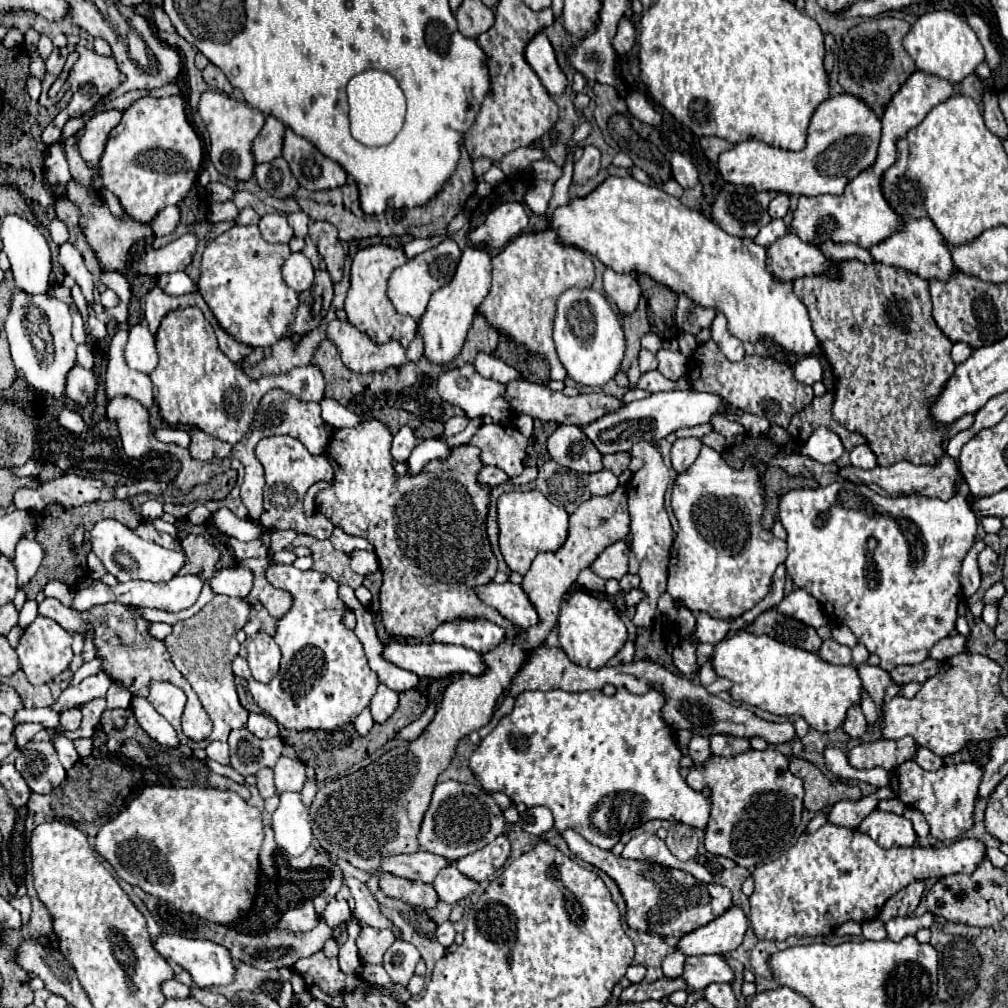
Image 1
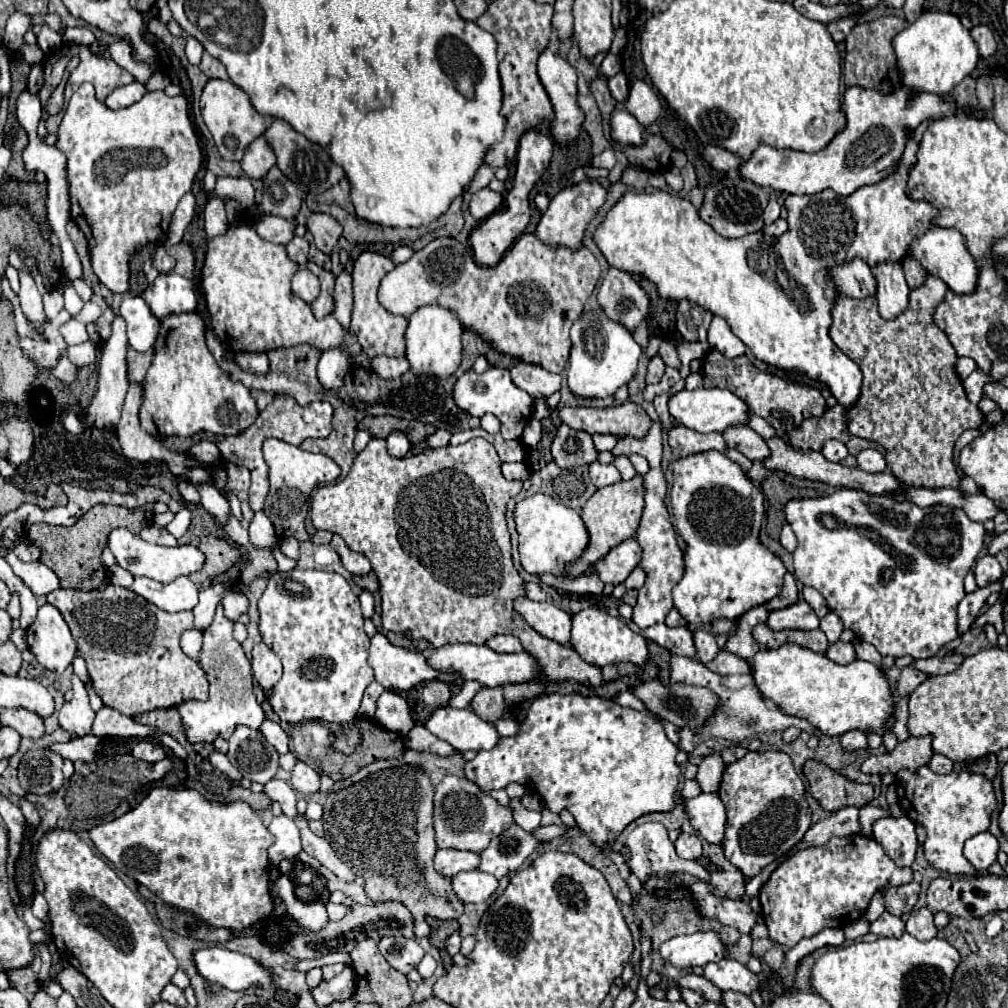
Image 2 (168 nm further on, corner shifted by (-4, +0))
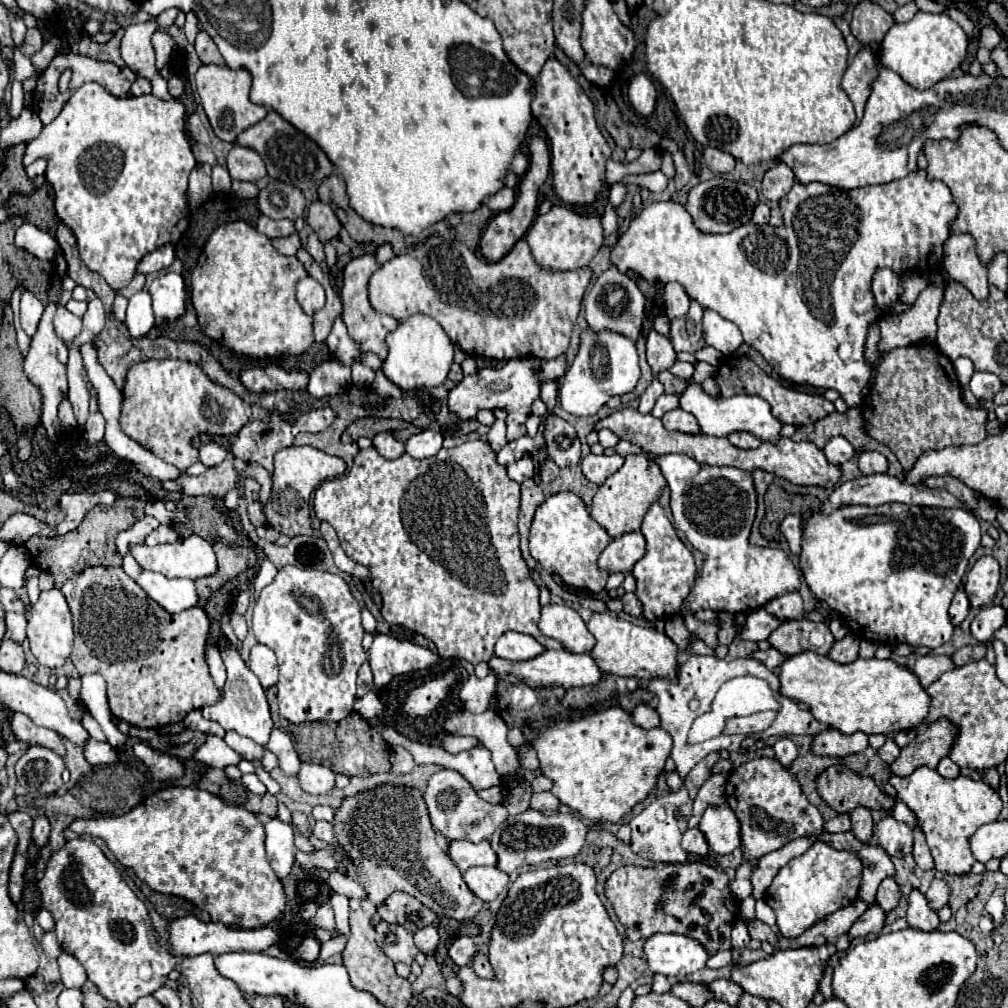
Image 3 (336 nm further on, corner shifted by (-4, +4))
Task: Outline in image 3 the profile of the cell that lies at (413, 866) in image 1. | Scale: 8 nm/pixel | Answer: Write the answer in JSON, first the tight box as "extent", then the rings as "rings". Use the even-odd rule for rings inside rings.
{"extent":[448,839,498,871],"rings":[[[486,839],[480,843],[452,841],[448,847],[448,855],[452,857],[452,861],[456,861],[460,871],[466,871],[476,865],[496,865],[498,863],[498,855]]]}

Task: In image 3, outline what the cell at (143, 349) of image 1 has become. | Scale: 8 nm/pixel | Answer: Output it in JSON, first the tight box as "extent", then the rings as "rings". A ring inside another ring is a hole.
{"extent":[126,291,154,337],"rings":[[[140,291],[134,297],[128,299],[126,309],[126,327],[132,337],[144,337],[154,327],[154,315],[152,315],[152,303],[148,291]]]}

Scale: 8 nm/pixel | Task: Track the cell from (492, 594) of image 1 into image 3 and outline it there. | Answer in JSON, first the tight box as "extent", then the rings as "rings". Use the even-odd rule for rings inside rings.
{"extent":[538,603,596,653],"rings":[[[550,603],[542,607],[542,617],[538,627],[544,635],[554,637],[556,641],[560,641],[560,645],[566,651],[572,653],[588,653],[596,645],[596,639],[588,631],[582,617],[566,605]]]}

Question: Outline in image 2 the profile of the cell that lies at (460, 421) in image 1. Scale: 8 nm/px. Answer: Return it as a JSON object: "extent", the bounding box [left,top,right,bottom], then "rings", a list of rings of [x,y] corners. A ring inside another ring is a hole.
{"extent":[424,429,452,449],"rings":[[[438,429],[432,437],[428,437],[424,443],[428,445],[428,449],[436,449],[436,447],[446,447],[450,443],[452,433],[448,429]]]}

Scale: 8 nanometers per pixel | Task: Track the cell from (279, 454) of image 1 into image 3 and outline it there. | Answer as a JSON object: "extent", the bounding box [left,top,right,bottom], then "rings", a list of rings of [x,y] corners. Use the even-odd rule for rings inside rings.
{"extent":[264,445,346,537],"rings":[[[302,445],[302,447],[288,447],[276,453],[274,457],[274,485],[272,485],[272,495],[264,507],[264,513],[268,517],[268,525],[274,527],[278,533],[296,537],[296,535],[312,535],[320,537],[318,529],[312,527],[310,521],[310,493],[326,479],[338,477],[346,471],[346,463],[340,457],[328,455],[320,449]]]}

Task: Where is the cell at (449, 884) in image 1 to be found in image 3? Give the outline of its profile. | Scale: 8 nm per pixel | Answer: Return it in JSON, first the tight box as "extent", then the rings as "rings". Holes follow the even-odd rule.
{"extent":[464,867,508,901],"rings":[[[472,867],[464,871],[464,881],[482,901],[494,901],[508,885],[508,875],[498,867]]]}

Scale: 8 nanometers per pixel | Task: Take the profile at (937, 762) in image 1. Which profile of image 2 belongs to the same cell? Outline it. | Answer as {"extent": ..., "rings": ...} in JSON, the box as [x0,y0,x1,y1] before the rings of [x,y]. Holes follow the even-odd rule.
{"extent":[928,753,954,773],"rings":[[[934,753],[932,759],[930,759],[930,763],[928,763],[928,767],[930,767],[934,773],[950,773],[952,767],[954,767],[954,763],[952,763],[948,757]]]}

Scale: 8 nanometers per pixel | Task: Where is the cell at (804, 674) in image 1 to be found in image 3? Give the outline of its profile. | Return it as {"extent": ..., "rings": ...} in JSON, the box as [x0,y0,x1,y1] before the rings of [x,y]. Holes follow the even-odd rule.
{"extent":[778,651,930,735],"rings":[[[804,651],[792,655],[778,669],[782,689],[780,693],[794,701],[806,703],[812,715],[842,733],[862,731],[866,735],[882,733],[892,735],[898,731],[916,729],[924,723],[930,709],[930,695],[920,685],[920,679],[892,659],[862,659],[854,663],[834,663],[830,657]]]}

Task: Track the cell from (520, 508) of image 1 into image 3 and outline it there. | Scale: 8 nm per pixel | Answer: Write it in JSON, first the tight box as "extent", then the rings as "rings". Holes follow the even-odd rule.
{"extent":[530,493,610,593],"rings":[[[556,493],[548,497],[532,519],[530,527],[530,553],[548,573],[556,573],[562,581],[576,589],[588,589],[598,593],[604,589],[608,581],[608,573],[598,569],[596,561],[604,547],[610,543],[608,531],[598,525],[590,513],[586,503],[574,493]]]}

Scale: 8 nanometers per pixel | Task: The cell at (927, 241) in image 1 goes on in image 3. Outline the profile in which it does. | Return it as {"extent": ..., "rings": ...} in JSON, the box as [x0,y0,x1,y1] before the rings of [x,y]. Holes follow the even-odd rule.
{"extent":[944,233,988,301],"rings":[[[952,233],[944,243],[944,271],[950,279],[962,283],[978,301],[988,299],[988,275],[986,267],[976,255],[976,243],[972,235]]]}

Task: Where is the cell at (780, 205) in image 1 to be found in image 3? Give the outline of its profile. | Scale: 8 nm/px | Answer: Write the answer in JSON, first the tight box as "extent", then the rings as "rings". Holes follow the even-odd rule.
{"extent":[752,203,770,225],"rings":[[[758,203],[752,211],[752,223],[764,225],[764,223],[768,223],[768,219],[770,219],[770,207],[764,203]]]}

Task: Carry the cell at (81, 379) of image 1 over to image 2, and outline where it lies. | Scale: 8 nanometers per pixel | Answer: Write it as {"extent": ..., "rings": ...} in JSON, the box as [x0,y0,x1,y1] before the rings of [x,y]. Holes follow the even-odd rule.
{"extent":[52,357,78,385],"rings":[[[62,357],[56,365],[56,369],[52,369],[52,375],[56,375],[56,379],[62,381],[64,385],[72,385],[78,377],[78,365],[72,363],[68,357]]]}

